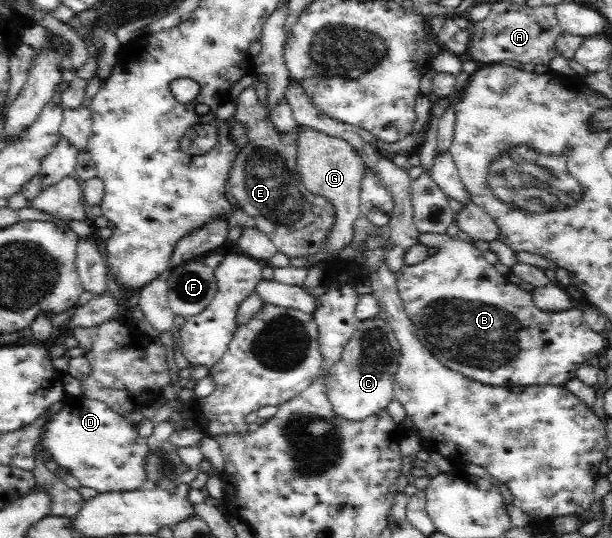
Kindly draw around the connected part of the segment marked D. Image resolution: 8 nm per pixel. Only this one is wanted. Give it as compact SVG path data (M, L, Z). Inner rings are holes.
M67 396L60 411L51 414L50 419L44 422L38 444L42 448L42 455L48 456L57 466L77 477L82 486L91 487L97 493L133 492L149 487L145 469L148 442L132 428L125 417L119 416L102 402Z

